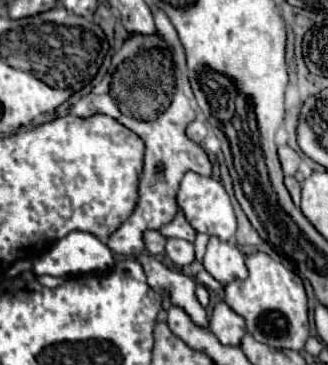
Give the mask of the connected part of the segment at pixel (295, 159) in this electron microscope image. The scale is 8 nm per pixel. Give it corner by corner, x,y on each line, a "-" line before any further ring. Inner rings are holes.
278,146
278,156
280,156
280,164
286,176
294,176
298,166
300,166
300,156
290,148
290,146

